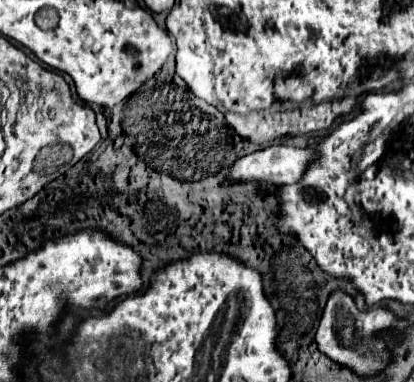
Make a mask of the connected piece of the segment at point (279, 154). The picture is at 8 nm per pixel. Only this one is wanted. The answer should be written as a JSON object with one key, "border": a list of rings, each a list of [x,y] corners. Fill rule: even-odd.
{"border":[[[269,145],[237,159],[237,163],[231,165],[229,175],[237,181],[273,181],[277,185],[291,185],[301,181],[313,157],[317,157],[317,153],[311,149]]]}

